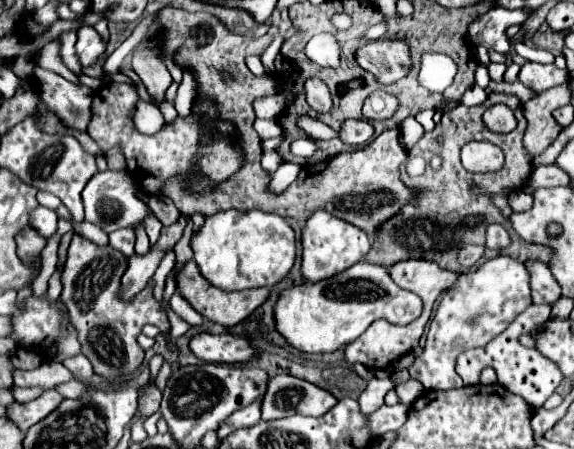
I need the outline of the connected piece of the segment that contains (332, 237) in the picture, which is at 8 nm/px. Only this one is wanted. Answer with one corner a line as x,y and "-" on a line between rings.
317,210
305,224
303,234
301,234
301,244
303,244
303,266
301,272
305,276
305,280
309,280
311,284
321,282
325,278
331,278
347,268
351,268
353,264
361,262
367,252
371,250
371,240
369,236
359,230
357,226
333,218
329,212
325,210

